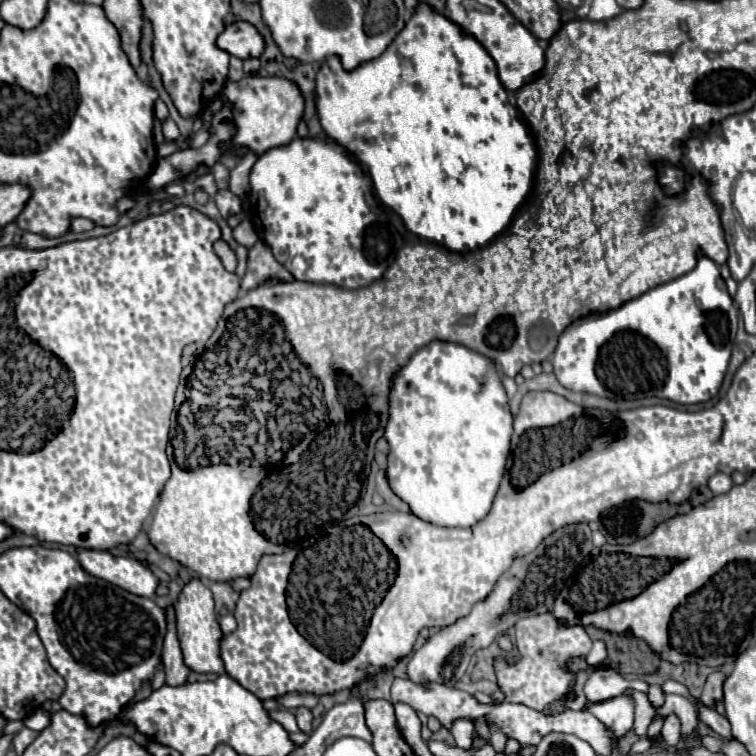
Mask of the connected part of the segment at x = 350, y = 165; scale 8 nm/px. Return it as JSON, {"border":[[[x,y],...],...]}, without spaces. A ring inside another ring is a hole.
{"border":[[[326,137],[326,139],[292,139],[288,145],[280,145],[274,149],[268,149],[266,153],[260,155],[260,159],[256,161],[256,165],[252,167],[252,175],[250,175],[250,189],[252,189],[252,199],[254,199],[254,211],[252,213],[252,221],[256,225],[256,229],[260,231],[262,239],[270,245],[272,253],[276,255],[276,261],[282,263],[296,281],[308,281],[308,283],[334,283],[338,287],[346,287],[346,289],[358,289],[358,287],[366,287],[368,283],[380,279],[384,275],[384,271],[394,263],[396,253],[400,251],[400,247],[404,245],[404,225],[402,219],[388,209],[386,205],[382,207],[378,197],[372,191],[372,181],[368,177],[368,173],[362,169],[362,165],[358,161],[352,159],[350,151],[342,145],[338,145],[334,139]]]}

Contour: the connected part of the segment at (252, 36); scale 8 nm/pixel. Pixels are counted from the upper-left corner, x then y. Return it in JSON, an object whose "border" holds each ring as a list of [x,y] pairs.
{"border":[[[236,21],[228,25],[224,33],[218,37],[218,47],[240,59],[260,57],[264,51],[264,37],[258,33],[254,25],[246,21]]]}

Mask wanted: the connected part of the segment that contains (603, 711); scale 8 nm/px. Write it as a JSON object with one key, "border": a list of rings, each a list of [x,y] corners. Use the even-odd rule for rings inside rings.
{"border":[[[628,693],[618,695],[616,699],[606,699],[604,703],[586,703],[586,709],[608,725],[616,737],[624,737],[632,729],[634,707]]]}

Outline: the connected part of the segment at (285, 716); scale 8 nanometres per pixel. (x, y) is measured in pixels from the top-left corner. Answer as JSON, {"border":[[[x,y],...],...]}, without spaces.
{"border":[[[280,707],[280,709],[272,711],[270,715],[272,715],[272,719],[278,721],[288,733],[300,733],[300,729],[298,729],[298,725],[296,725],[296,717],[294,717],[294,713],[292,713],[290,709]]]}

